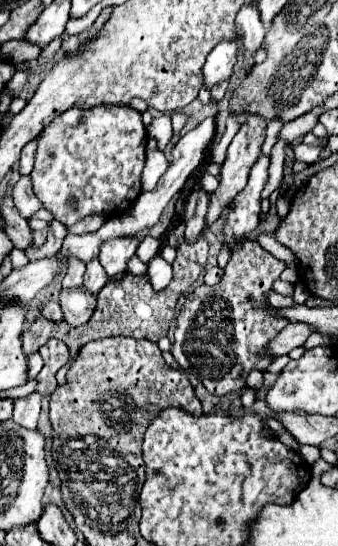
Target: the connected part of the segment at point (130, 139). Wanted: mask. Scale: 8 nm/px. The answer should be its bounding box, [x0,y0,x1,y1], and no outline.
[31,106,147,226]

